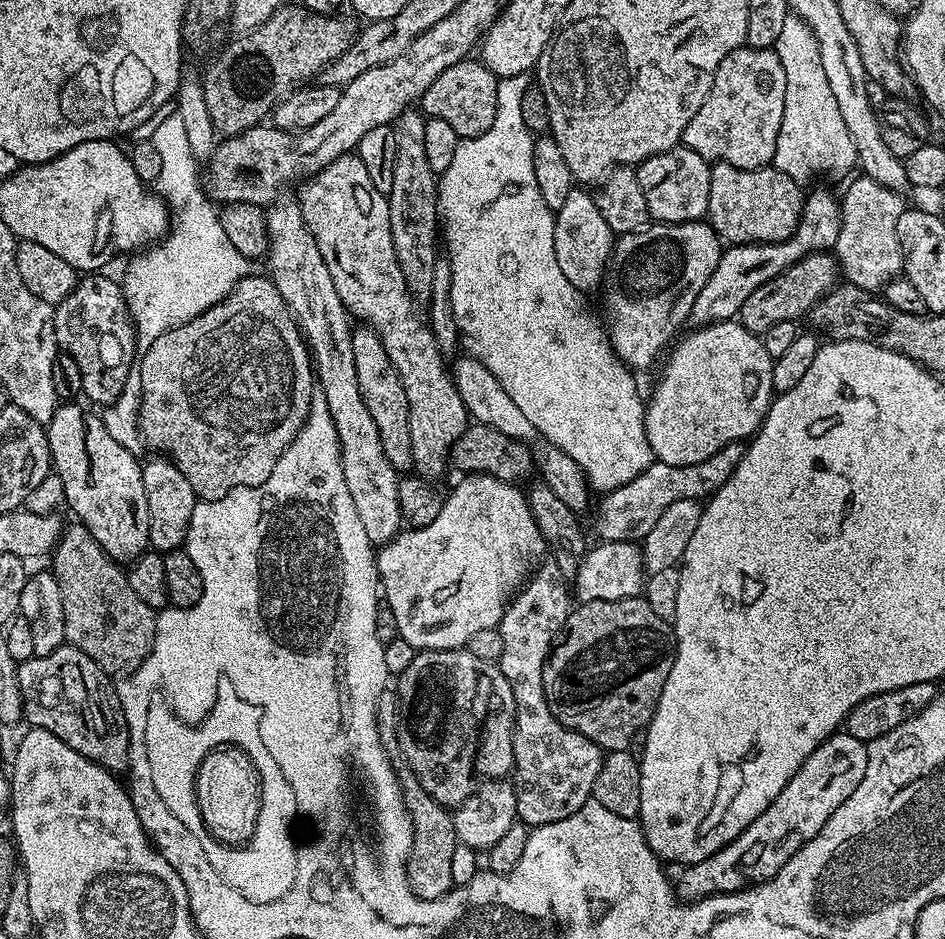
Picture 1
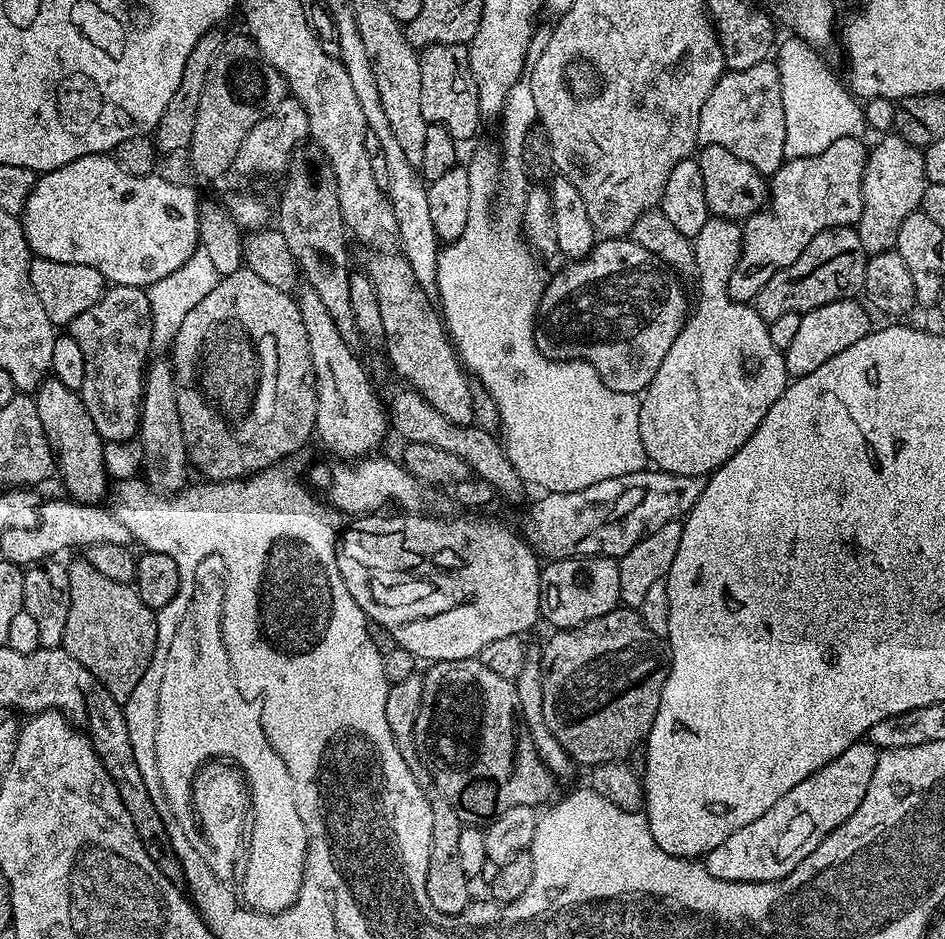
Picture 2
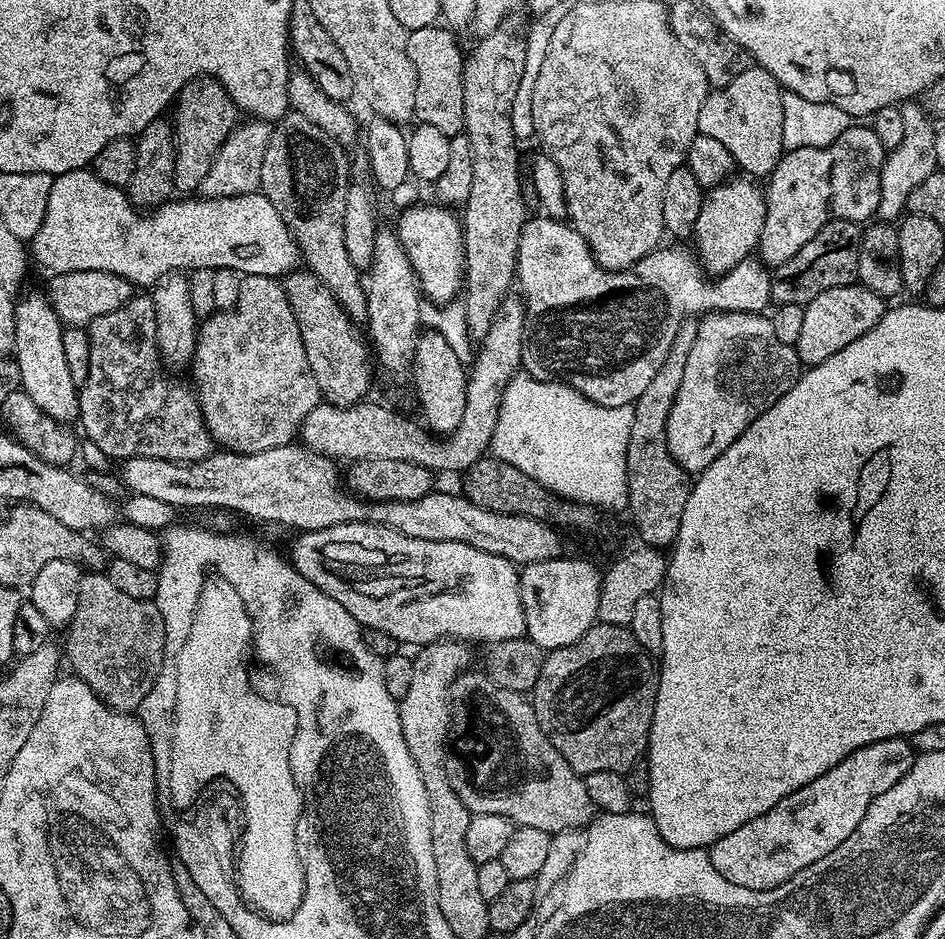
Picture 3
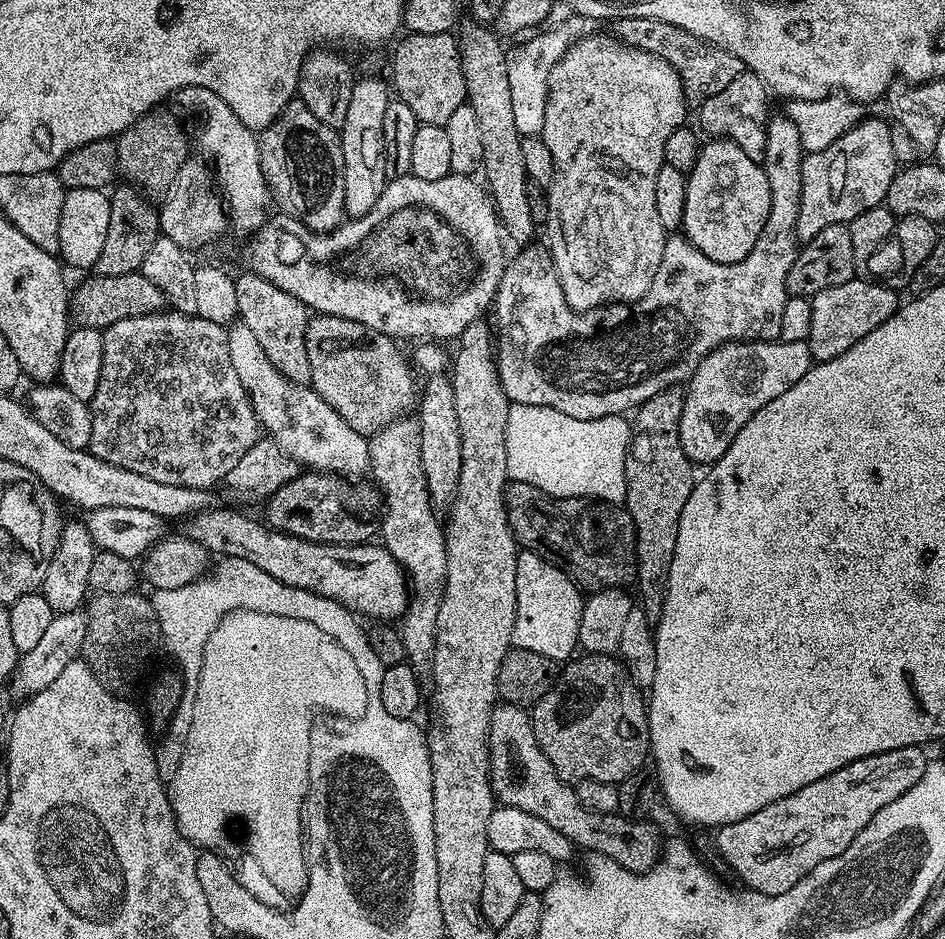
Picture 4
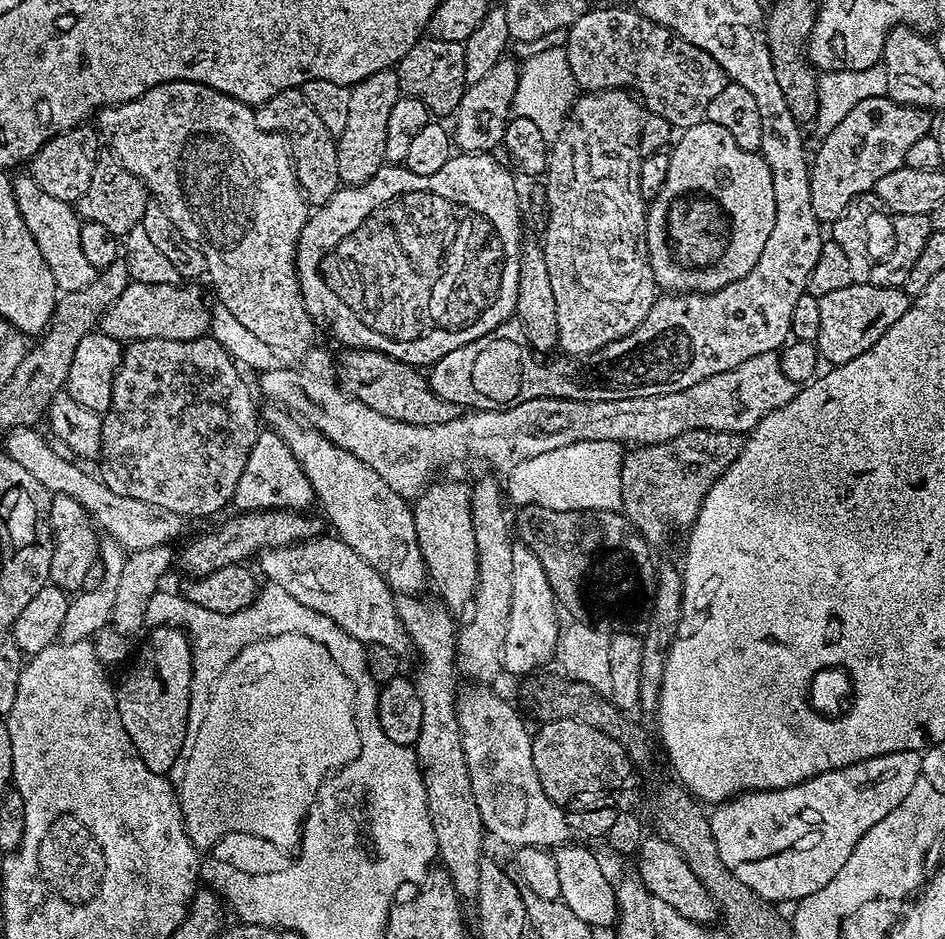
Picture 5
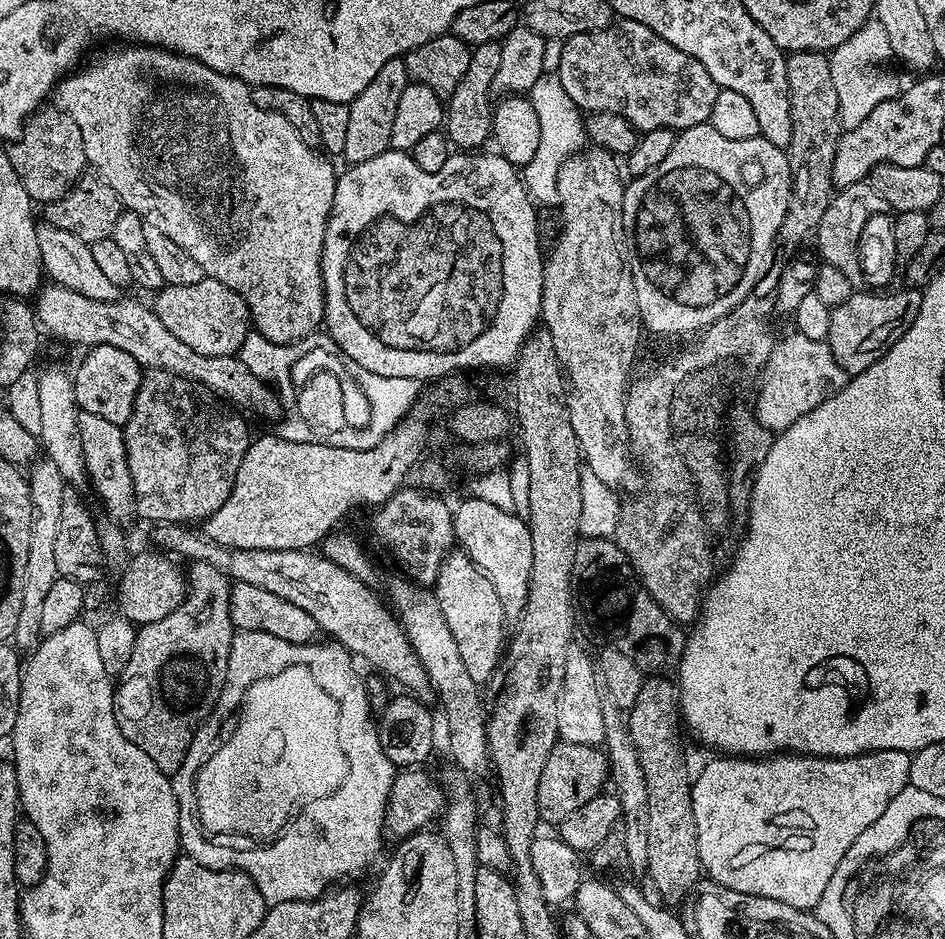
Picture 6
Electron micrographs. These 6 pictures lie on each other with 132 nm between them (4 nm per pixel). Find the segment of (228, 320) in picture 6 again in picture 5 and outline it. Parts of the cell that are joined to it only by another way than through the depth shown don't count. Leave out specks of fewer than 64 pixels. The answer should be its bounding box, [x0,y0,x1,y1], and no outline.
[98,282,212,342]

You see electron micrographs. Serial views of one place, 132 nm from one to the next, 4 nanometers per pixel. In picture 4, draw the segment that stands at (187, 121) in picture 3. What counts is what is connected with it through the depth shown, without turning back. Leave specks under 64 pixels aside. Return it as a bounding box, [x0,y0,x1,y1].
[115,110,189,198]

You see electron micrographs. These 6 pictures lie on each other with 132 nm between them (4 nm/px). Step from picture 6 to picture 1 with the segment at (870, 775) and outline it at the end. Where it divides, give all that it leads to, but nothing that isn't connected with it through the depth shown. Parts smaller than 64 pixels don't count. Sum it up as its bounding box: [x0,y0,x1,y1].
[675,730,867,902]

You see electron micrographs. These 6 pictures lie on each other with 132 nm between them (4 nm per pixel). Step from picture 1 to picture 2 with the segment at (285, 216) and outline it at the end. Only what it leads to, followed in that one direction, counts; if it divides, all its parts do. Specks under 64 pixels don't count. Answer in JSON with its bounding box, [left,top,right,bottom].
[298,287,390,462]

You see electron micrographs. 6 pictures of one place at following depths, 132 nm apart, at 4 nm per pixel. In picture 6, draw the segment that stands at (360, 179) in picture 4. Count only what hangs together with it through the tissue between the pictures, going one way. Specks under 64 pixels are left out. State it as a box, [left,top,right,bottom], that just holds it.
[343,58,409,165]

